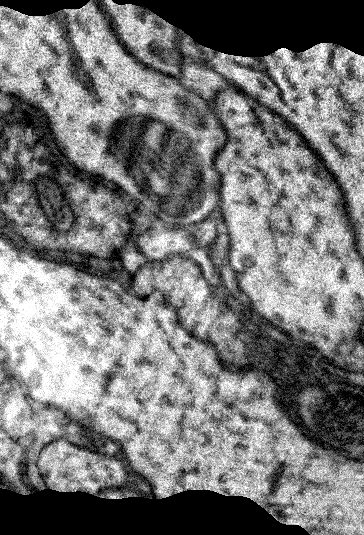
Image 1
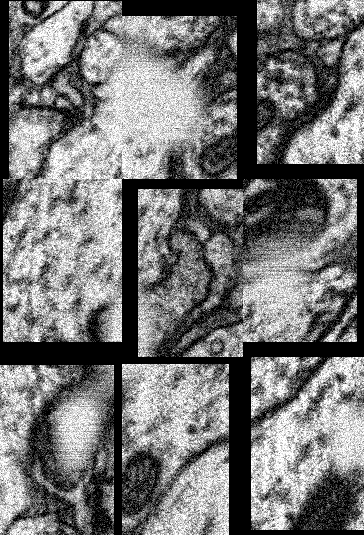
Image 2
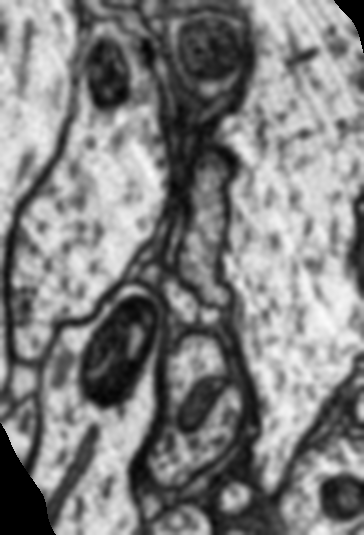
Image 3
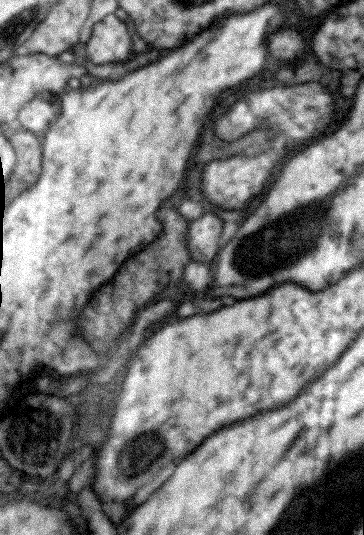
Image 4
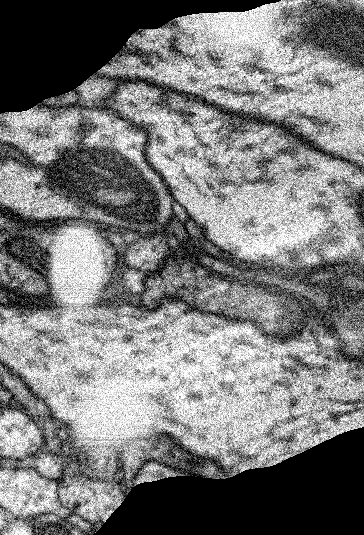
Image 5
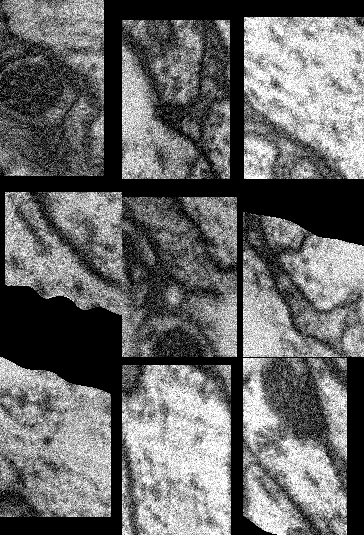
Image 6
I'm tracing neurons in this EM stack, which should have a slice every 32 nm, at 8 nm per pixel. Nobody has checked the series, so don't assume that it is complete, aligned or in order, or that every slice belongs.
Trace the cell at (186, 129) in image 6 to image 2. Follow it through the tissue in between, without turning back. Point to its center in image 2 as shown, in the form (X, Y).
(330, 54)

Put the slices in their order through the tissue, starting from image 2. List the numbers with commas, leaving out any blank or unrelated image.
2, 1, 3, 5, 6, 4

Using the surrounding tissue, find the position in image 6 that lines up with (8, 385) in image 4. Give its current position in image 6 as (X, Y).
(92, 70)

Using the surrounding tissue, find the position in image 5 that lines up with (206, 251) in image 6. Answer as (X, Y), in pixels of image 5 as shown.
(181, 300)

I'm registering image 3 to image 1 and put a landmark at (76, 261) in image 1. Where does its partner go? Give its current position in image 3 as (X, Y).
(236, 355)

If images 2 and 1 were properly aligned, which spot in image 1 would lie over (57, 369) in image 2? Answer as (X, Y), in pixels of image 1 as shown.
(254, 397)

